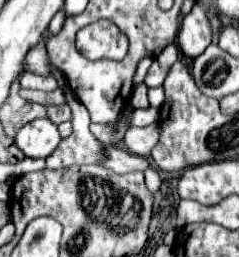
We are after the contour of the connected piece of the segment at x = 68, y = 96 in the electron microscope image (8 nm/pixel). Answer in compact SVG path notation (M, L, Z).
M65 89L65 101L71 107L73 133L67 139L61 139L59 147L47 157L49 169L61 169L71 165L87 165L103 159L103 143L99 143L89 131L89 113L85 105Z

